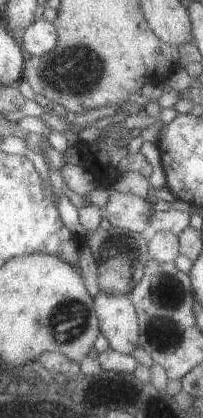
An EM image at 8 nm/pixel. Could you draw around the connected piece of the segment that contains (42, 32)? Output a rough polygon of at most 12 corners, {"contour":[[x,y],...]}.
{"contour":[[42,17],[20,40],[27,55],[42,56],[57,46],[54,21]]}

